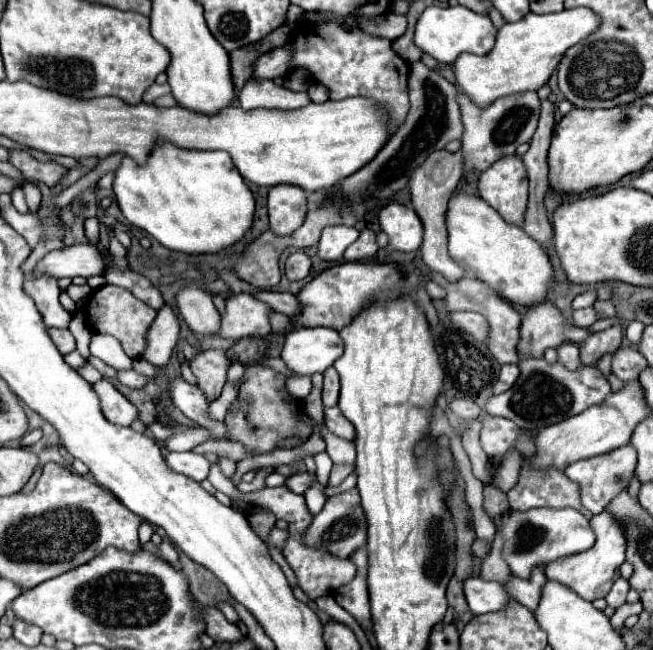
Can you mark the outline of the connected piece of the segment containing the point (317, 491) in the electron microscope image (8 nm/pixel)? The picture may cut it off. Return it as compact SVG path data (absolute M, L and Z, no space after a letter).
M314 478L312 486L304 492L304 498L306 498L306 506L312 514L318 514L326 502L326 494L324 494L324 486Z

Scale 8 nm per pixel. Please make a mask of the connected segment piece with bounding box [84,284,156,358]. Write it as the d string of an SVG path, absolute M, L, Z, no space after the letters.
M106 284L106 286L94 290L88 296L88 302L84 304L84 310L86 310L88 318L90 318L88 320L90 328L114 336L122 344L122 350L130 358L138 358L144 352L144 346L146 346L146 330L148 330L148 326L156 318L156 310L154 308L150 308L142 300L134 298L134 294L130 294L128 290L122 290L122 288L116 288L116 286Z

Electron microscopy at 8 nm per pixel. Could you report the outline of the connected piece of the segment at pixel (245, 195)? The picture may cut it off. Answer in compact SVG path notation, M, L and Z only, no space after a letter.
M160 142L144 166L122 158L114 178L116 202L130 224L184 254L216 254L236 244L254 222L254 194L228 154L198 154Z

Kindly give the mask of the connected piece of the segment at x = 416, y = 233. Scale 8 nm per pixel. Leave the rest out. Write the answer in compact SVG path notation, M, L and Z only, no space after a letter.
M390 202L380 210L378 220L390 238L392 250L414 252L422 246L422 222L412 206Z

